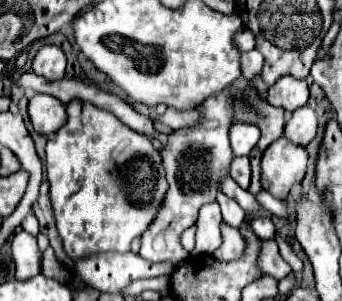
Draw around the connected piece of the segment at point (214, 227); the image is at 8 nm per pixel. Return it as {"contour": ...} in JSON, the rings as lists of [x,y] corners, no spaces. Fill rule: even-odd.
{"contour":[[[216,202],[206,204],[200,208],[198,220],[196,220],[196,248],[192,254],[212,254],[220,248],[222,236],[220,236],[220,206]]]}

